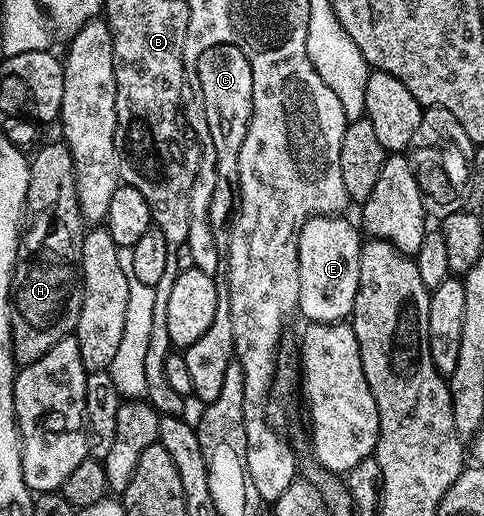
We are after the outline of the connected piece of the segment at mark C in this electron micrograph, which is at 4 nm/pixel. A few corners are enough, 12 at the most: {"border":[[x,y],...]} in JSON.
{"border":[[235,45],[199,61],[219,173],[205,221],[226,250],[251,122],[251,60]]}

